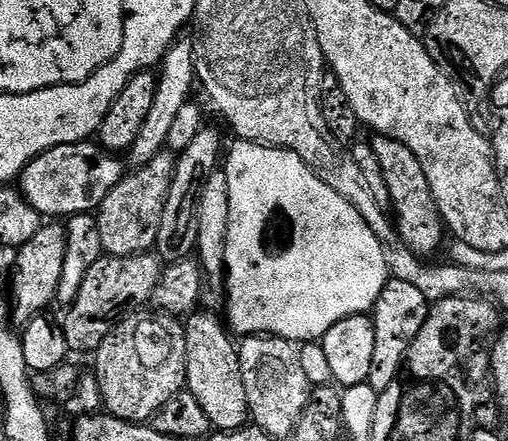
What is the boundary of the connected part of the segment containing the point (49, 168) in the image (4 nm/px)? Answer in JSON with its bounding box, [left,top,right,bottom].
[19,140,127,219]

